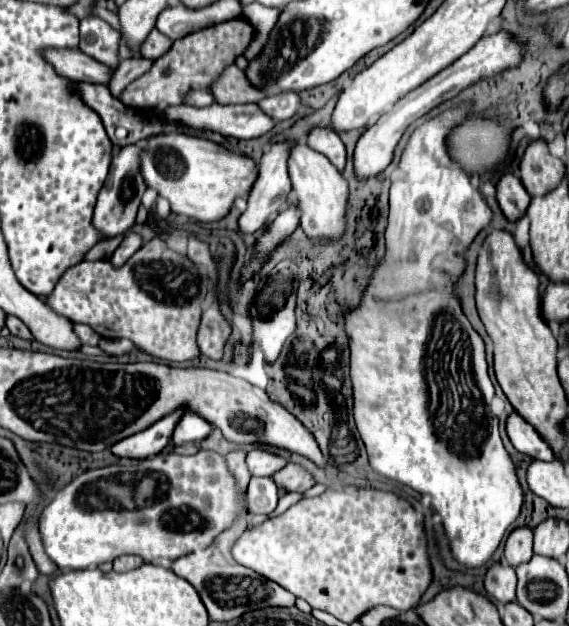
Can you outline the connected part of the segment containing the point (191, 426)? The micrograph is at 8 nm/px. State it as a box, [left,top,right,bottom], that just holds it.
[172,414,212,446]

